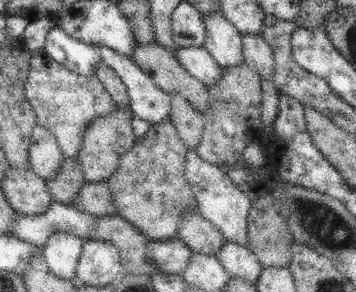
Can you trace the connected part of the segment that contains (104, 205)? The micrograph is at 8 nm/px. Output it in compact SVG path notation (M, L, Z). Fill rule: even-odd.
M87 181L71 206L86 211L97 218L116 213L111 190L105 181L95 183Z

